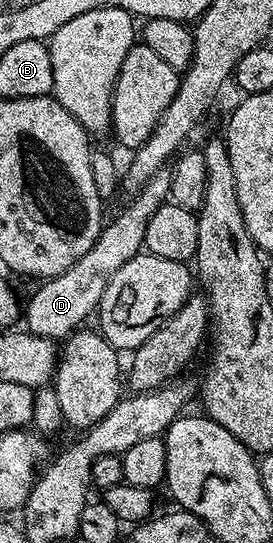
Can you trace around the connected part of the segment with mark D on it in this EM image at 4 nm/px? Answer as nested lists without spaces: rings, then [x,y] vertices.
[[[167,172],[155,173],[135,194],[136,197],[116,218],[109,220],[101,228],[98,239],[82,259],[78,259],[66,271],[56,277],[41,280],[40,285],[26,301],[22,309],[22,321],[27,332],[39,337],[49,337],[54,342],[67,339],[85,324],[88,316],[95,314],[100,307],[100,300],[119,269],[133,261],[144,249],[146,223],[150,223],[154,211],[162,207],[171,198],[172,179]]]

